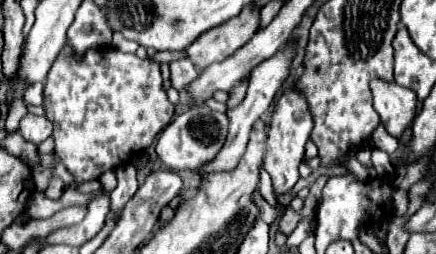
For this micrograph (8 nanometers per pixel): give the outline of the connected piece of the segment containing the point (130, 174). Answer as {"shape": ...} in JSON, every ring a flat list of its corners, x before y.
{"shape":[[127,163,127,165,123,165,123,167,117,169,117,187,109,195,111,197,109,209,115,211,117,217,121,215,125,203,135,195,137,187,139,187,135,175,137,175,137,171,135,171,135,167,131,163]]}

